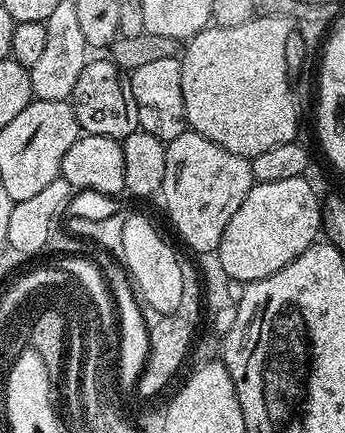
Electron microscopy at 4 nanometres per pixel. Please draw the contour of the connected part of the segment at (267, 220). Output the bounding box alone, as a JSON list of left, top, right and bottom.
[219,177,321,283]

